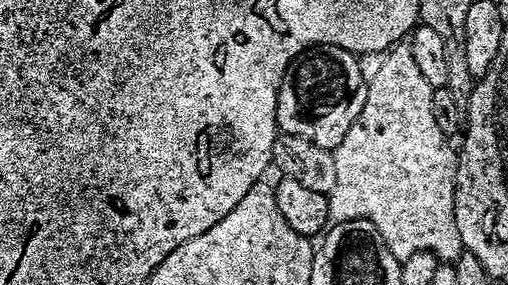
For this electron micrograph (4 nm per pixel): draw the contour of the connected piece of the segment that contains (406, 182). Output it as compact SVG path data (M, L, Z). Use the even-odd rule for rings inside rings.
M398 42L380 57L367 83L367 102L361 119L347 130L347 138L332 149L335 158L335 186L329 196L330 221L369 220L383 234L383 242L399 261L416 252L430 251L445 262L453 262L463 251L453 213L453 191L457 185L457 152L439 130L431 106L433 87L411 55L408 43Z

